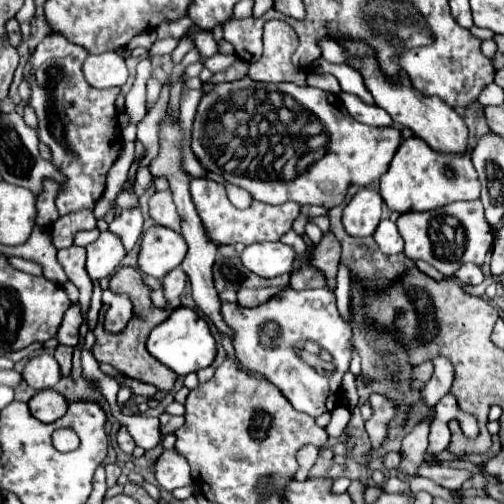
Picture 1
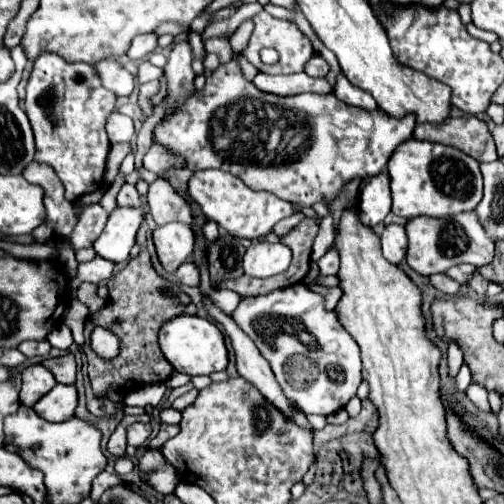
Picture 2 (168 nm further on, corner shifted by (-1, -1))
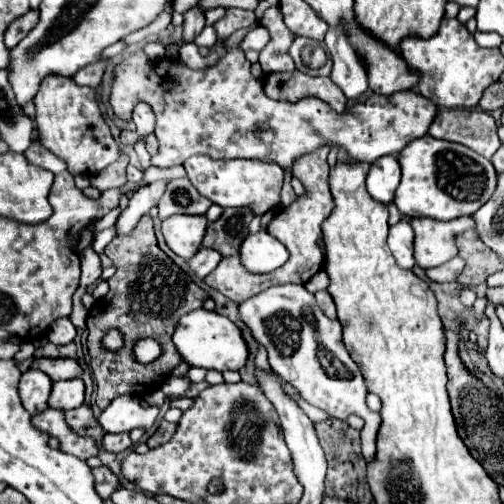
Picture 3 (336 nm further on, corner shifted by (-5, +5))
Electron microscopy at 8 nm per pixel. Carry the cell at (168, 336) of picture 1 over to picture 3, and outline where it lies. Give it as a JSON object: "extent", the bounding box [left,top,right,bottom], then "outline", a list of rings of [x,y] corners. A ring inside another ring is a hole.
{"extent":[172,309,248,371],"outline":[[[196,309],[178,319],[176,331],[172,335],[172,341],[182,355],[182,361],[192,365],[192,367],[202,367],[202,369],[216,369],[216,371],[238,371],[244,367],[248,349],[246,343],[240,335],[240,329],[224,315],[218,315],[216,311],[206,311],[206,309]]]}

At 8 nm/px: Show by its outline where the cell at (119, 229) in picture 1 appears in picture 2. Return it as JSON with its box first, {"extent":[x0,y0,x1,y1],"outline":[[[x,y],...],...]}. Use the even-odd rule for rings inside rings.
{"extent":[118,183,140,207],"outline":[[[124,183],[124,187],[118,193],[118,207],[140,207],[140,195],[134,185]]]}

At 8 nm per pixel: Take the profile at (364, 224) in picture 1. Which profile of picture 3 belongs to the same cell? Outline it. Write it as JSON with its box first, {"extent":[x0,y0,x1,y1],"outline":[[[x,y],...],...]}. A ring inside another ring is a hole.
{"extent":[366,155,400,205],"outline":[[[396,155],[380,157],[378,161],[370,165],[366,187],[374,201],[384,203],[384,205],[390,203],[394,199],[398,183],[400,183],[400,165],[398,165]]]}

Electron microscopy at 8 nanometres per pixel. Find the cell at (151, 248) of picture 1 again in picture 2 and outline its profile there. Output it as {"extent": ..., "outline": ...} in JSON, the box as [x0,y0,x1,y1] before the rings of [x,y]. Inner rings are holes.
{"extent":[154,223,194,271],"outline":[[[166,223],[154,229],[154,245],[166,271],[176,271],[190,259],[194,249],[194,233],[190,225]]]}

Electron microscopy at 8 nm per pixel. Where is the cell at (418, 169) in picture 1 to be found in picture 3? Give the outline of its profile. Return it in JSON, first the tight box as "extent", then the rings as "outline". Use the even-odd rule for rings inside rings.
{"extent":[394,135,496,221],"outline":[[[430,135],[410,141],[410,145],[398,153],[398,163],[402,167],[402,179],[394,203],[400,213],[408,217],[450,221],[462,215],[472,215],[496,189],[496,169],[488,159],[460,143],[434,139]]]}

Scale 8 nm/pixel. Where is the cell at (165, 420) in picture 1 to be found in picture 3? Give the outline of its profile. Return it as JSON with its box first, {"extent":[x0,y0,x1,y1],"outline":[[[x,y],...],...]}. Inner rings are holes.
{"extent":[146,421,176,447],"outline":[[[162,421],[160,423],[160,427],[158,427],[158,431],[146,441],[148,443],[148,447],[158,447],[158,445],[162,445],[162,443],[166,443],[166,441],[170,441],[172,439],[172,435],[176,433],[176,423],[170,423],[170,421]]]}

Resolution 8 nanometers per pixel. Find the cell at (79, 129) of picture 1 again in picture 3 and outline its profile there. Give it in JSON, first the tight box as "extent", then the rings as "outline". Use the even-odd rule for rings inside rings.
{"extent":[34,77,120,177],"outline":[[[46,77],[34,97],[34,105],[38,143],[60,157],[74,177],[94,177],[118,159],[120,149],[102,117],[94,87],[86,87],[84,91],[84,87],[76,85],[70,77]]]}

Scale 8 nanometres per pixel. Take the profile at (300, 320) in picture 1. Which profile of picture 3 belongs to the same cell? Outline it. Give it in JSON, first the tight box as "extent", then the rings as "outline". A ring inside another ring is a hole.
{"extent":[238,285,380,463],"outline":[[[304,285],[270,287],[258,293],[258,297],[244,301],[238,311],[252,335],[266,347],[268,363],[274,373],[294,385],[310,405],[320,407],[341,420],[346,420],[352,413],[362,417],[366,423],[360,439],[362,455],[366,457],[366,463],[372,461],[376,453],[380,414],[366,407],[364,377],[344,347],[342,323],[338,319],[328,319]]]}

